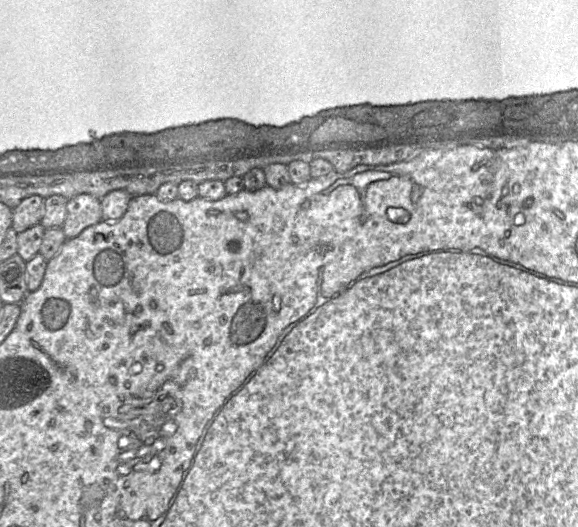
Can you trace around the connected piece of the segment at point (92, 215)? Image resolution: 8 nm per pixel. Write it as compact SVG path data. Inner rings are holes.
M79 194L67 203L67 217L62 229L66 238L72 239L101 220L100 200L90 194Z

